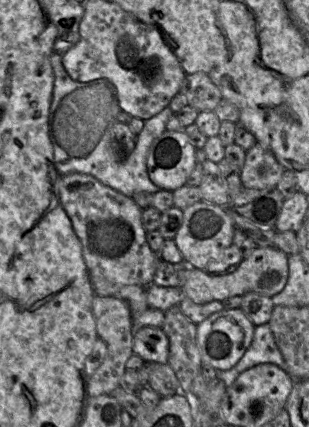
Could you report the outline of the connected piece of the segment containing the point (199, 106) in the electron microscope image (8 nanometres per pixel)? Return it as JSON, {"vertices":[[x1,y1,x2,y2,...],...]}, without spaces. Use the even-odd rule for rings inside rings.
{"vertices":[[186,73,180,94,197,111,214,111,222,101,220,89,204,73]]}

